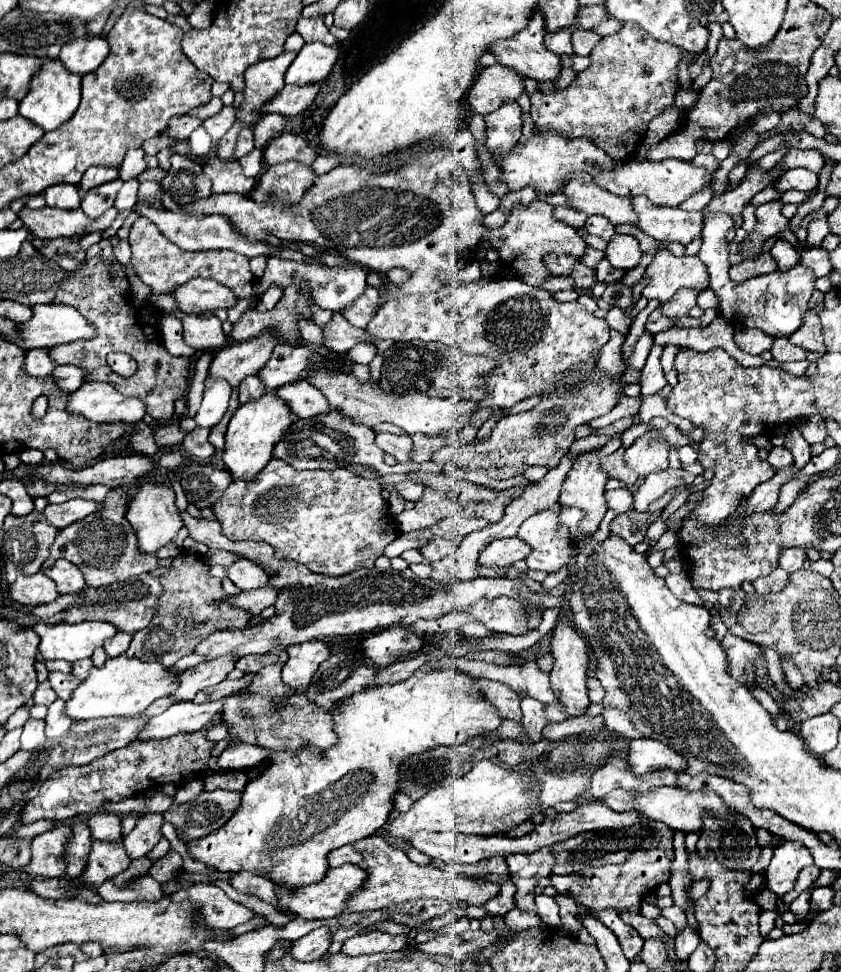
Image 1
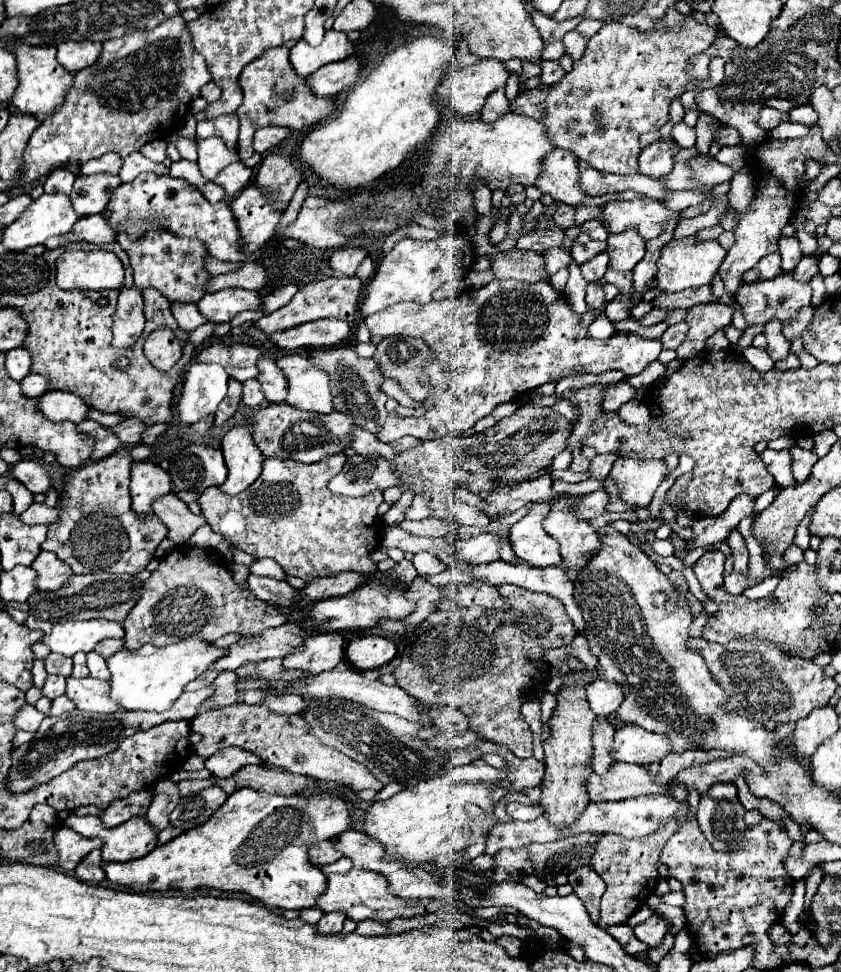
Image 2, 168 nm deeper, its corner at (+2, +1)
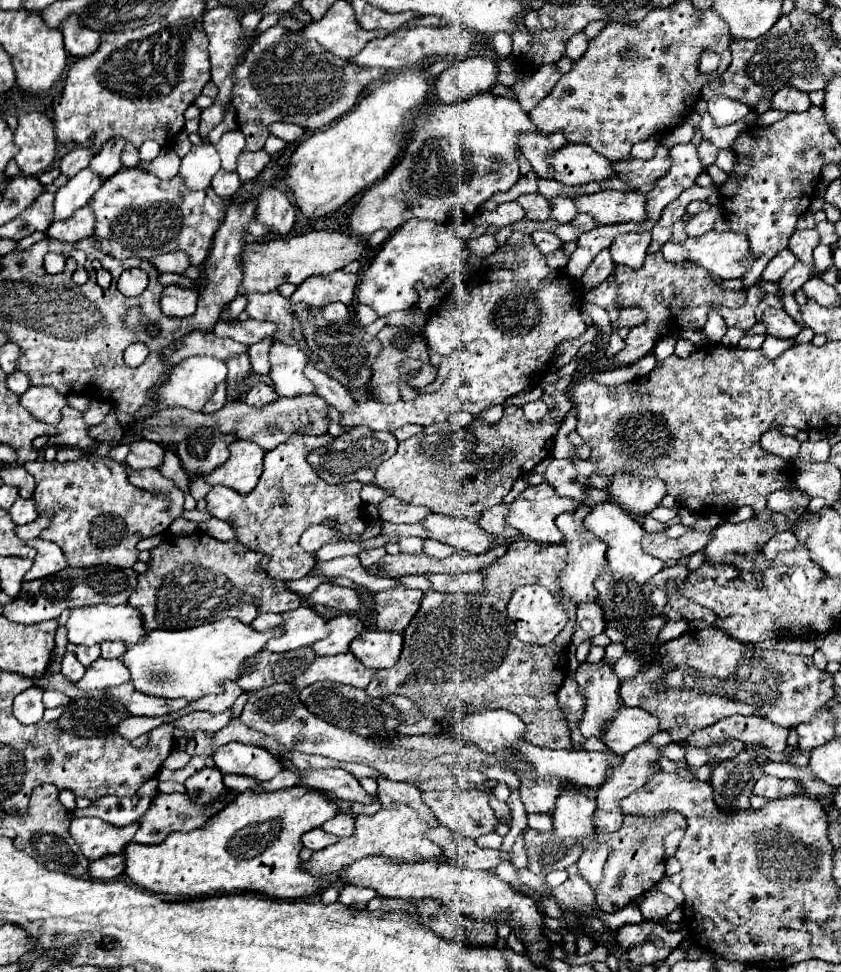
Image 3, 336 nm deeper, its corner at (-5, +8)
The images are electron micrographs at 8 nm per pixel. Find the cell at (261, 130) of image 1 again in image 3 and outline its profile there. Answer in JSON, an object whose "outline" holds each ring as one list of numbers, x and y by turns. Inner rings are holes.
{"outline":[[276,122,276,124,270,126,270,134,276,136,276,138,282,138,284,142,294,142,294,140,298,140,304,134,304,128,296,126,296,124]]}

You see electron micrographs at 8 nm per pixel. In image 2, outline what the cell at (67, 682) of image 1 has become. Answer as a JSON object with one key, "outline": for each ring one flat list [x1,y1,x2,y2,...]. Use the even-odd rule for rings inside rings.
{"outline":[[69,677,65,695,69,699,73,699,77,709,81,709,81,711,93,711,93,713,121,711,123,707,117,705,109,697,109,689,111,689,109,681,99,681,99,679,93,679,93,677,85,677,85,679]]}

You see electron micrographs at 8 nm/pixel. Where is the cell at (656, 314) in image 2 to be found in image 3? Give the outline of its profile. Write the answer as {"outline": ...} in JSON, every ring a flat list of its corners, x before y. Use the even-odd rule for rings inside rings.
{"outline":[[622,308,620,316,616,320,616,326,626,326,626,328,634,328,646,322,646,314,640,308]]}

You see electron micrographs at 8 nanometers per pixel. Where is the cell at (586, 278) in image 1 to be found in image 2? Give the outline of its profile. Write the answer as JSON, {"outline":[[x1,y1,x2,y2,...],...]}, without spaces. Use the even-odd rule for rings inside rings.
{"outline":[[551,247,543,253,543,259,545,259,545,271,549,275,557,273,559,269,563,267,569,267,571,265,571,255,565,251,565,249,559,249,559,247]]}

